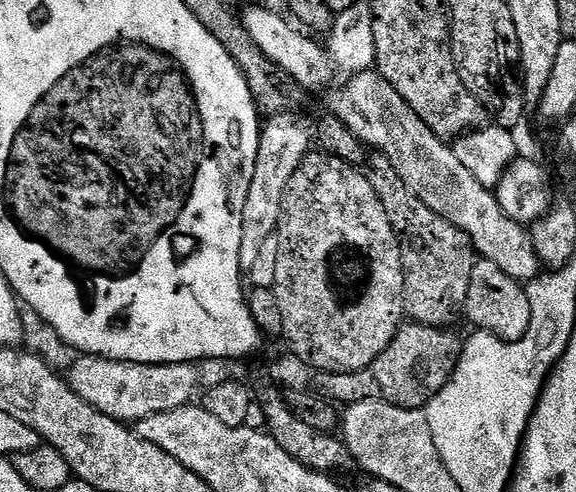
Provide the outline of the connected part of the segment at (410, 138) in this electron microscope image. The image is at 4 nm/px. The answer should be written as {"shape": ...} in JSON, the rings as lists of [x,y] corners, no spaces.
{"shape":[[[375,69],[353,74],[348,81],[349,83],[340,91],[340,99],[333,101],[331,114],[335,118],[341,119],[360,138],[361,143],[367,145],[371,150],[373,147],[374,150],[381,151],[385,155],[383,158],[386,160],[387,166],[395,169],[398,177],[402,177],[406,189],[410,189],[410,193],[414,193],[414,197],[418,197],[418,201],[422,201],[422,205],[434,209],[434,213],[438,213],[438,217],[446,217],[446,221],[450,221],[450,225],[462,229],[462,233],[466,233],[476,246],[479,258],[494,261],[494,265],[498,265],[498,269],[502,269],[502,273],[506,273],[511,279],[527,281],[541,274],[542,264],[540,258],[536,256],[532,236],[526,230],[525,224],[510,221],[510,217],[506,217],[506,213],[502,213],[502,205],[498,205],[495,194],[489,188],[479,184],[462,166],[462,161],[458,161],[458,157],[454,157],[451,146],[445,140],[439,139],[420,120],[420,115],[410,109],[406,100],[398,93],[398,89],[394,89]]]}

